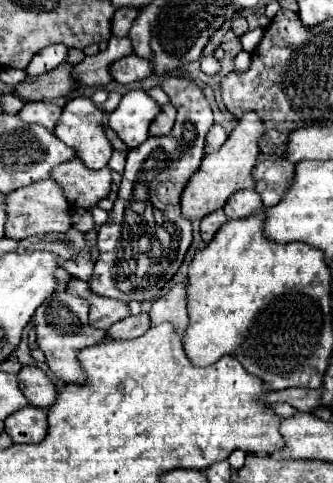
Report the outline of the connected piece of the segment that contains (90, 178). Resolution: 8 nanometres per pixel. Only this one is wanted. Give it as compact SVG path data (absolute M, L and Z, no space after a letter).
M76 157L58 165L52 171L52 179L56 179L60 183L60 187L64 189L64 193L66 193L66 197L72 205L84 207L84 209L90 209L90 207L98 205L98 201L106 199L110 189L112 189L112 169L110 167L102 167L102 169L92 171L90 167L84 167L82 159L76 159Z

